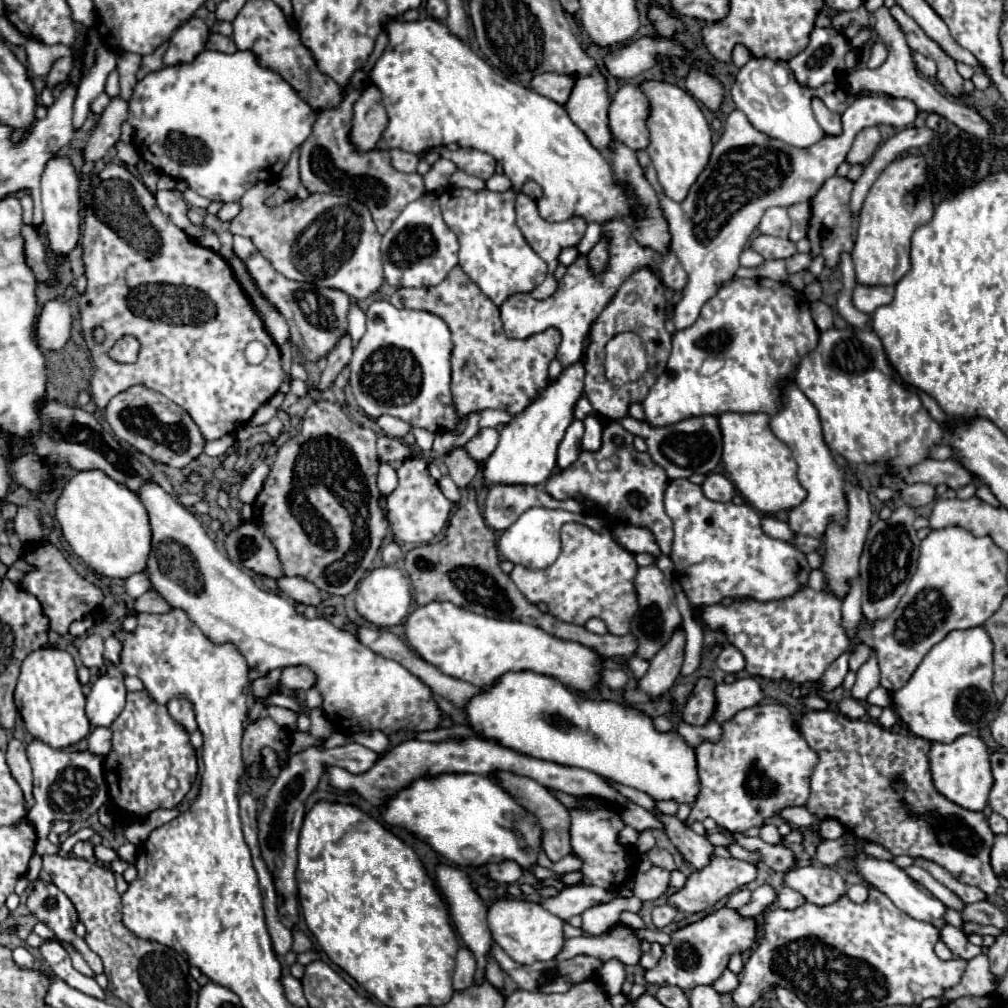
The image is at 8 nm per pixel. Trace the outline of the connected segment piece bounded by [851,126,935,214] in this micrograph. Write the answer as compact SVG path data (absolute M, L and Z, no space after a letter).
M921 126L921 128L905 128L901 132L897 132L893 138L889 138L873 156L873 160L869 162L869 166L865 168L865 172L861 174L861 178L855 182L853 194L851 194L851 210L853 214L857 214L861 210L861 202L865 200L865 194L869 192L871 184L877 180L877 176L881 174L881 170L897 158L897 154L909 150L909 148L919 148L925 146L933 140L935 130Z

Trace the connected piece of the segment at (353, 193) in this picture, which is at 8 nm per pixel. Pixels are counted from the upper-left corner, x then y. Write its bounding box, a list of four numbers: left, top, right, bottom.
[299,88,425,234]

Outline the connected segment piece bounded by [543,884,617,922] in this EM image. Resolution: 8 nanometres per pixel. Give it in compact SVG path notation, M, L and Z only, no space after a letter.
M579 884L579 886L573 886L573 888L563 888L557 896L543 900L543 906L551 914L555 914L555 916L559 916L561 920L567 922L571 916L583 914L585 910L589 910L597 904L611 902L615 896L617 896L615 890Z

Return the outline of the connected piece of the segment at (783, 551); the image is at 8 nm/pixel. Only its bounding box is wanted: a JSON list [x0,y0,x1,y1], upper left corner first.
[665,480,811,612]

